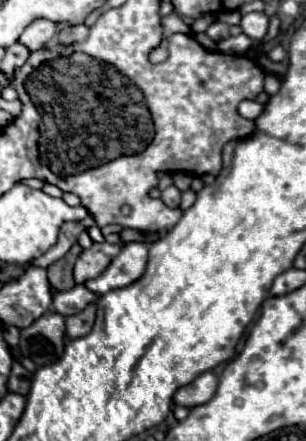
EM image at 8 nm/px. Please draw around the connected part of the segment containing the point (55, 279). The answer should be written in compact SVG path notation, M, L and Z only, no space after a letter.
M74 244L72 248L70 248L70 252L60 260L60 262L54 262L54 264L50 264L48 268L46 268L46 272L48 272L48 282L52 284L52 288L56 288L58 292L62 292L62 290L72 290L76 284L74 284L74 278L72 278L72 268L74 268L74 262L76 262L76 258L78 258L78 254L80 254L80 246L78 244Z

